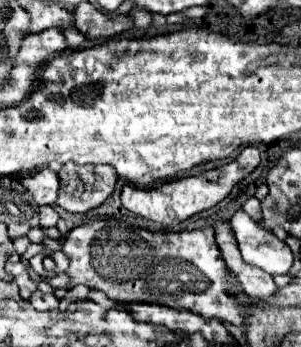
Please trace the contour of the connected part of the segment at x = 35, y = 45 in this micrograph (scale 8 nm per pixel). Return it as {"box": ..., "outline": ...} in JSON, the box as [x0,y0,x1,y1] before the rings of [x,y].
{"box":[19,28,67,70],"outline":[[[47,28],[41,30],[37,34],[25,36],[19,48],[19,64],[25,62],[41,62],[37,66],[37,70],[41,66],[45,66],[45,62],[49,62],[49,58],[53,58],[53,54],[61,54],[67,48],[63,34],[59,32],[59,28]]]}

